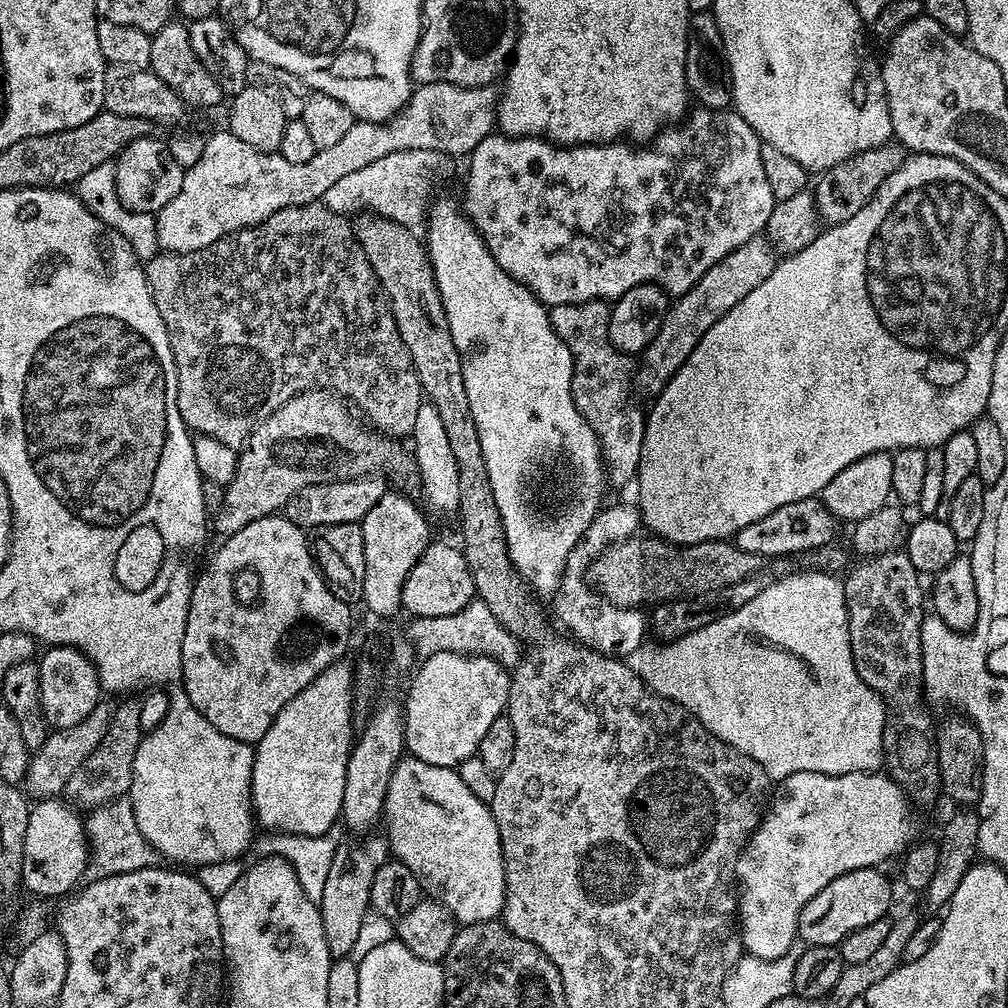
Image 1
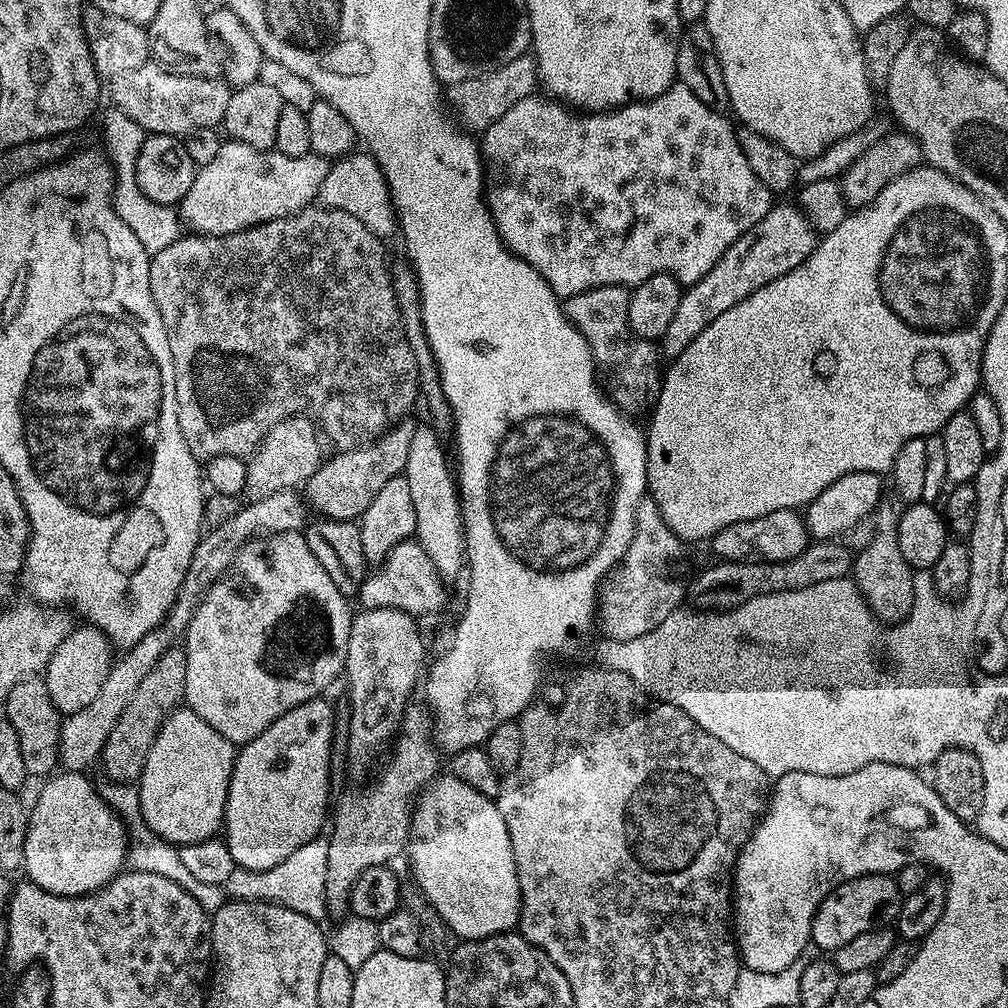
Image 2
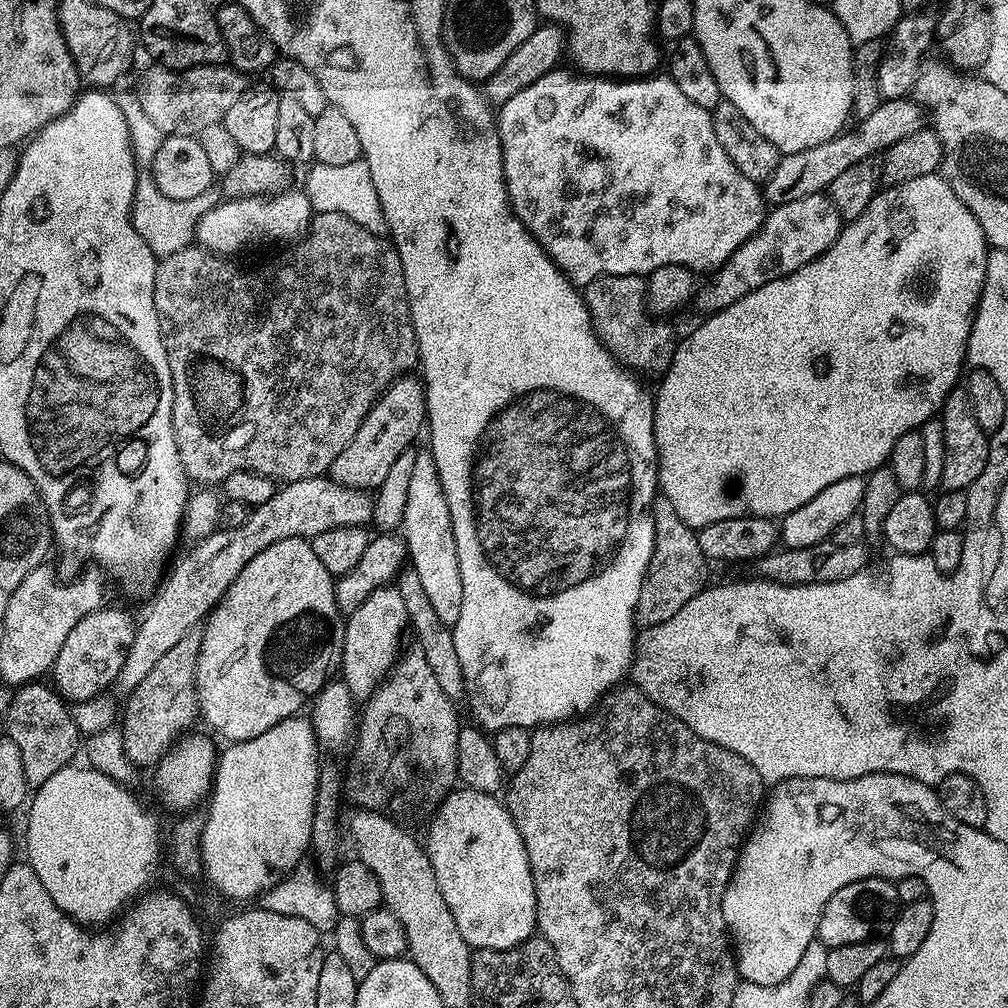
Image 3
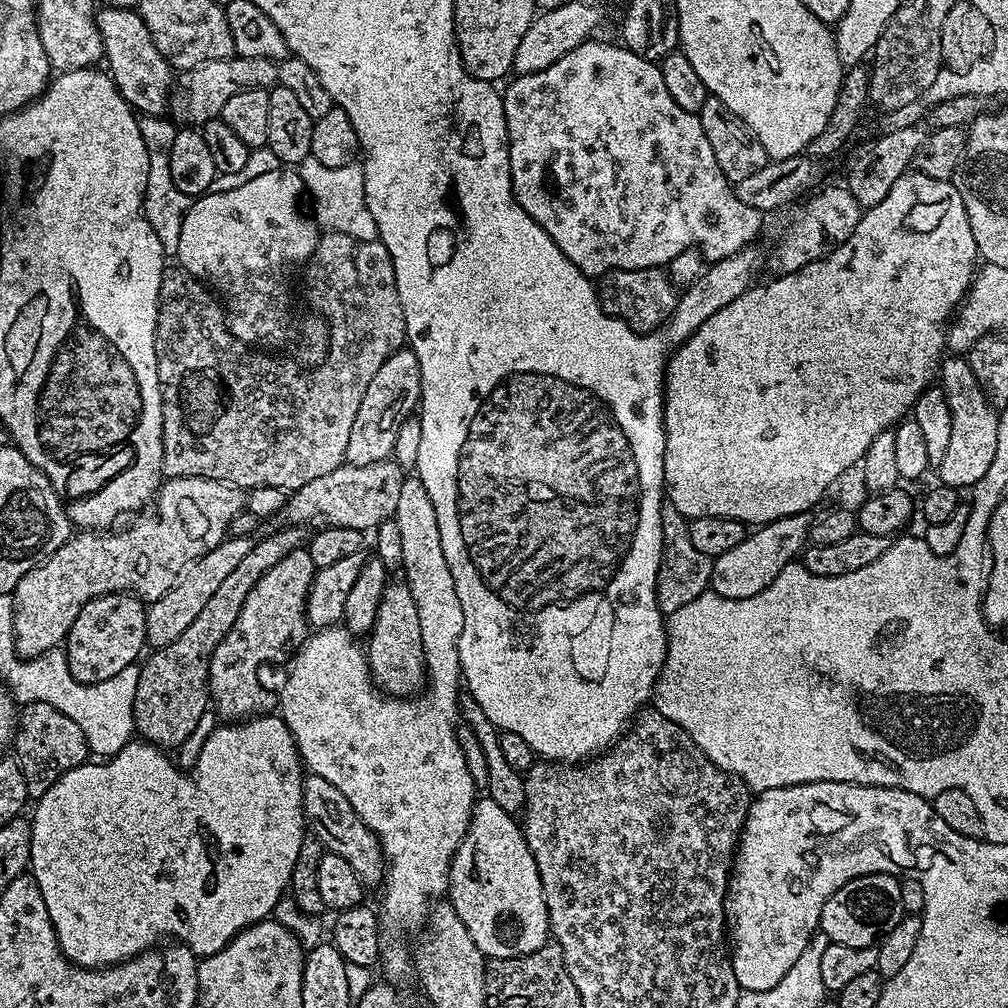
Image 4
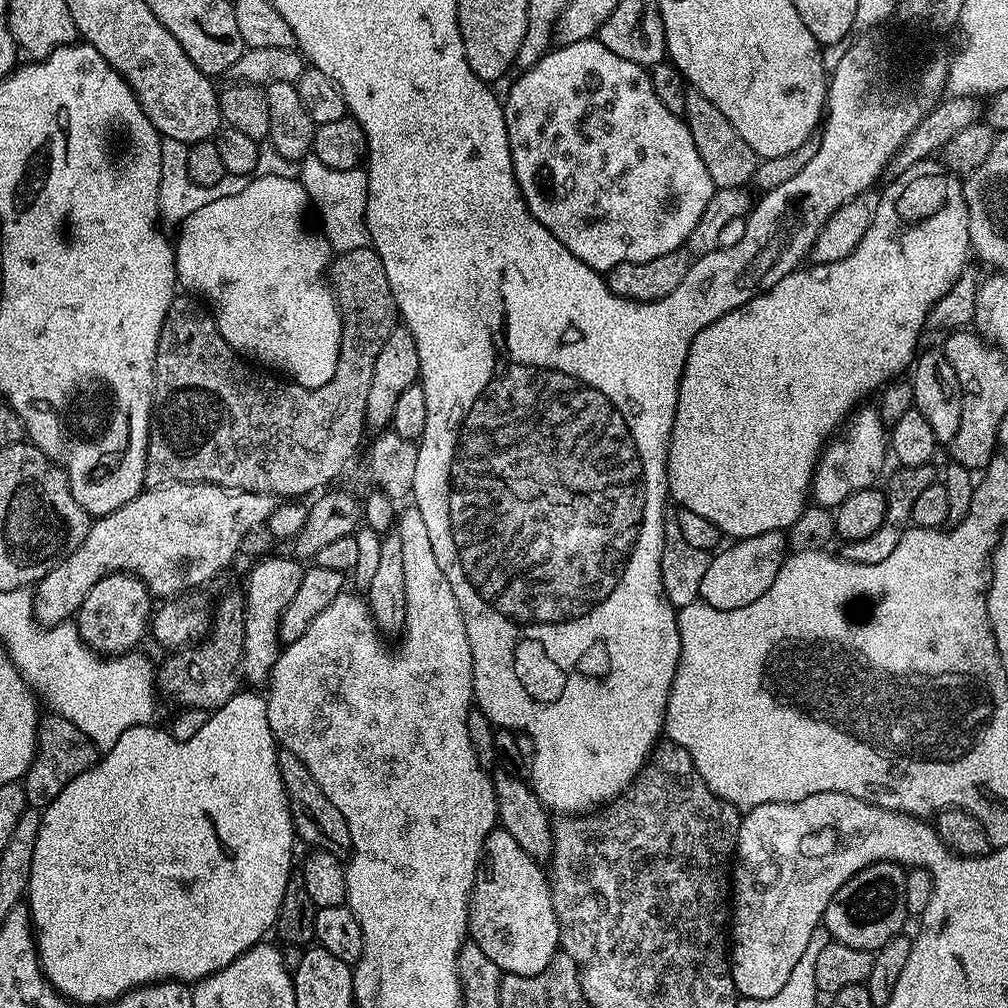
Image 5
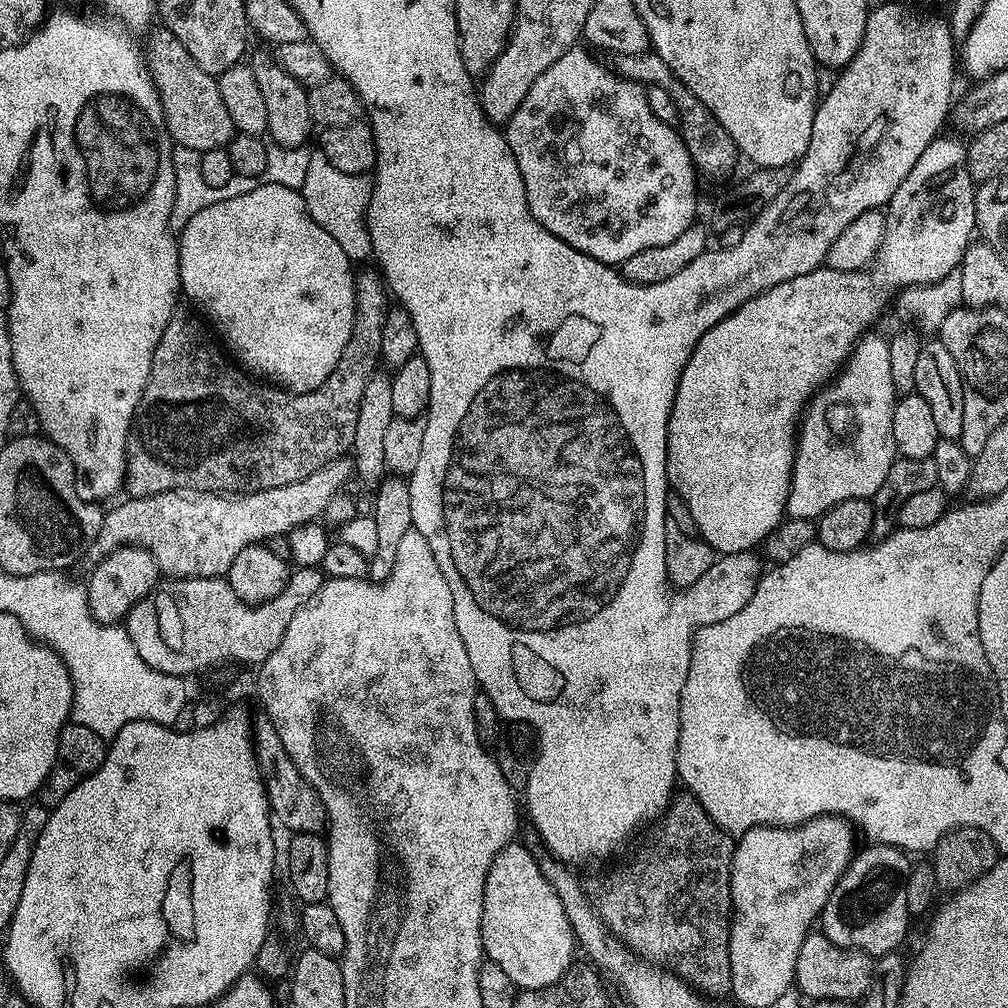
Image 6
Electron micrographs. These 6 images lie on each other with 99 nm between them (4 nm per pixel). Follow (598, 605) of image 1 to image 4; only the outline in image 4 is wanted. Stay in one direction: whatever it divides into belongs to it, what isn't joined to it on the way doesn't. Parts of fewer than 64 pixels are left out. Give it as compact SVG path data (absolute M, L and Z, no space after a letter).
M667 502L661 503L660 506L660 531L662 551L660 569L656 571L656 601L661 612L667 614L686 606L686 602L694 602L694 598L709 591L714 560L702 554L690 542L686 517L674 505Z

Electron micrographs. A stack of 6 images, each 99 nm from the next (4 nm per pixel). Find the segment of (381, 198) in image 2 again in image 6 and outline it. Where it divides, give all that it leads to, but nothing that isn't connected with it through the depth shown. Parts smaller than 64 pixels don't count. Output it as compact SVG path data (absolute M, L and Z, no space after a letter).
M318 150L313 151L309 158L306 180L298 191L304 195L306 210L310 210L310 218L342 246L349 260L369 259L372 256L372 243L368 233L368 204L372 200L374 180L368 174L342 174L335 166L330 166L326 158Z

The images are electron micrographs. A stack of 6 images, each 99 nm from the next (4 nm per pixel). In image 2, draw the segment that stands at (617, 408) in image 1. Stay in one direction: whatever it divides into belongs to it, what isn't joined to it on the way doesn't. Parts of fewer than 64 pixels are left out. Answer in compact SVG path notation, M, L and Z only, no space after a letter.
M607 284L574 294L563 301L566 318L586 338L598 383L605 396L621 413L647 413L660 397L662 383L662 352L653 341L640 340L628 325L628 298L625 285Z

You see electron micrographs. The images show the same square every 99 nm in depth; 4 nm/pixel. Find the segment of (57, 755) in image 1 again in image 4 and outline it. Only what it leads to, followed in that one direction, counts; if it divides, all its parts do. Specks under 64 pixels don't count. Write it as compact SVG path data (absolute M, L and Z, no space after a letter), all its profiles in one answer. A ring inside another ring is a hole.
M391 458L370 462L370 466L342 463L330 474L322 474L322 478L295 489L284 503L279 519L288 526L350 526L350 530L367 533L395 517L404 477L400 465ZM228 536L218 546L214 546L214 550L210 550L205 556L194 561L181 574L180 581L170 590L166 590L166 594L162 594L162 598L151 601L147 605L146 638L153 649L170 646L174 638L179 638L186 631L186 626L190 626L190 622L198 618L198 613L206 607L206 601L215 594L218 585L240 565L242 558L246 558L246 554L250 554L253 543L251 536Z

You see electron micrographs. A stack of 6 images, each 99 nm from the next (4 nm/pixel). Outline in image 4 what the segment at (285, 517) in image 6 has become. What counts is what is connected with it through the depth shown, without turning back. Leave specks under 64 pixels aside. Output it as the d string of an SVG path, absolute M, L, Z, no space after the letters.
M173 476L161 483L150 510L144 510L125 532L116 530L80 530L69 536L46 562L18 582L14 593L14 630L16 631L16 653L22 657L41 656L59 649L74 626L74 618L82 611L82 606L99 596L128 592L145 602L162 598L180 581L180 576L198 558L205 556L214 546L218 546L228 536L228 527L235 515L245 511L246 496L233 484L223 484L201 476Z

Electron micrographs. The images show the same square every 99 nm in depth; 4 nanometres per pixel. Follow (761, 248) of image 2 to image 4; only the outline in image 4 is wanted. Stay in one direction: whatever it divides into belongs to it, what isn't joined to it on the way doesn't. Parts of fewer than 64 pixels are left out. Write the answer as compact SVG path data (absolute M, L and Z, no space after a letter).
M846 186L819 192L811 197L813 200L805 206L804 213L793 222L792 229L785 234L784 241L776 248L776 253L767 257L767 271L772 271L776 276L785 276L794 270L802 270L802 266L810 262L823 260L838 246L842 246L842 242L846 242L850 234L854 234L854 226L858 226L862 215L862 209L854 194L850 194Z

